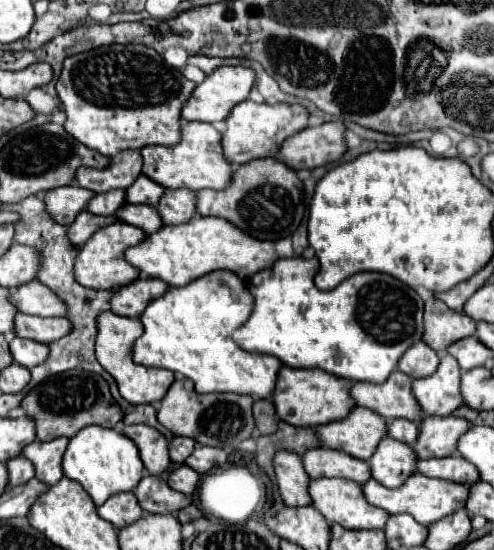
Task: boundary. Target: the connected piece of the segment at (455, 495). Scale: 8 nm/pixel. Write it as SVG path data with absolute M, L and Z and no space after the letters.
M415 473L407 479L407 483L403 487L387 489L379 481L371 479L363 485L363 491L365 491L365 497L371 505L381 507L381 509L389 511L391 515L409 513L417 519L417 523L433 525L435 521L439 521L447 515L453 515L457 509L463 509L463 499L467 499L467 487L469 487L467 483L461 485L461 483L451 483L449 479L431 479L431 477Z

